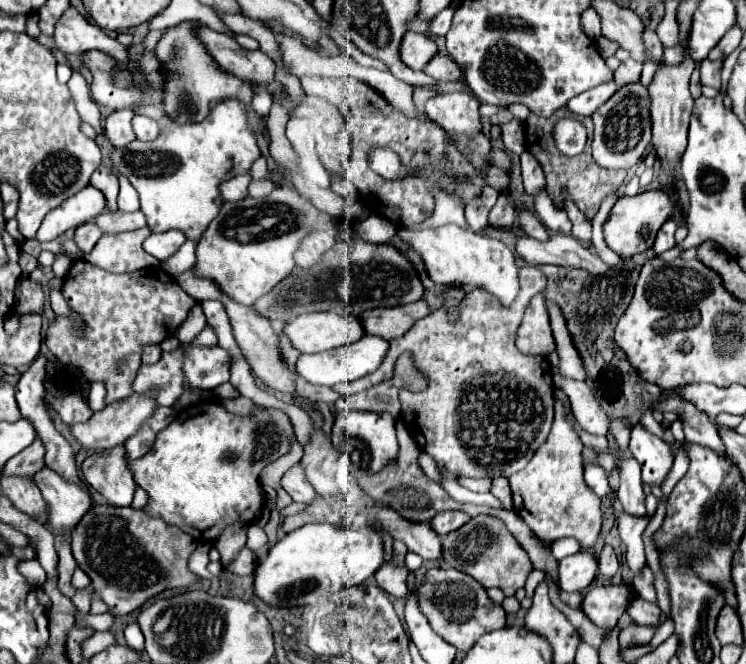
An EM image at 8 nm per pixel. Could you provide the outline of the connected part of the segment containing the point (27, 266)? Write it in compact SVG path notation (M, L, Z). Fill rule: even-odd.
M25 252L20 253L19 265L24 275L29 275L37 267L37 258Z

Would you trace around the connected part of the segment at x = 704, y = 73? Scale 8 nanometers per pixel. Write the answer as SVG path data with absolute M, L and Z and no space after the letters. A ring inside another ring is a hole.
M703 60L701 62L701 84L711 88L721 88L721 64Z

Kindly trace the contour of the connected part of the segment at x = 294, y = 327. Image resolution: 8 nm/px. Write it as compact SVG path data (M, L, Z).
M337 310L301 314L285 326L285 334L289 336L293 348L303 354L341 348L365 336L357 316Z

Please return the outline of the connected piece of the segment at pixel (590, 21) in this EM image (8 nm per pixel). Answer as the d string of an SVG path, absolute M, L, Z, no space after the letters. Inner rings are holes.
M587 8L587 10L581 14L581 24L583 24L585 34L589 34L589 38L593 38L593 40L599 40L599 38L601 38L599 16L595 14L593 8Z

